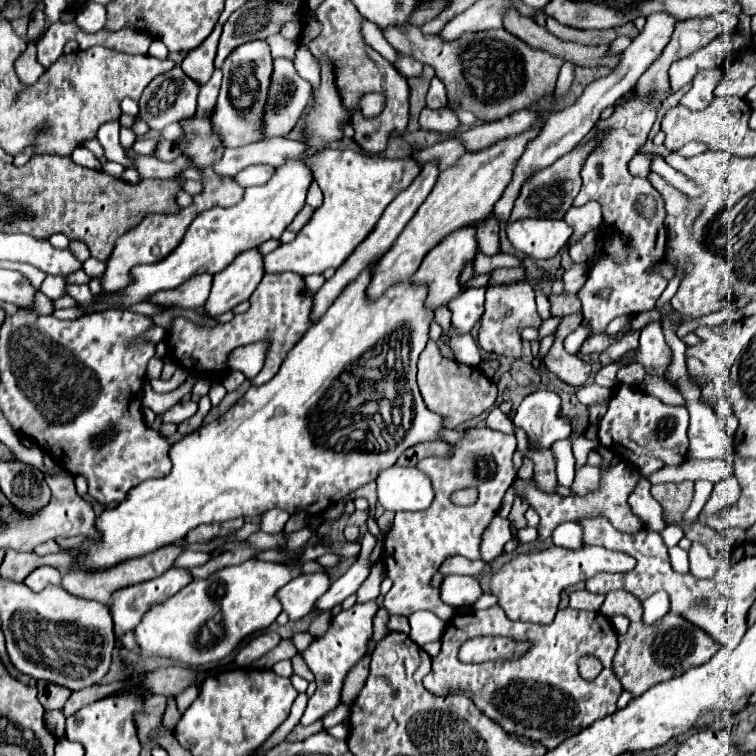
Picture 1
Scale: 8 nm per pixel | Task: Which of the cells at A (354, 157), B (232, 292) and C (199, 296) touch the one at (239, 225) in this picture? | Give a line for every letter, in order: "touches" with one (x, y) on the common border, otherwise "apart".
A: touches (310, 168)
B: touches (233, 259)
C: touches (179, 284)

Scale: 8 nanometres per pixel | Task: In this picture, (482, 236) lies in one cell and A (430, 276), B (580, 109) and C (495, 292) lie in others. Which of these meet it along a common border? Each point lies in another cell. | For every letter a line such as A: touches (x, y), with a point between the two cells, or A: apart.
A: touches (475, 237)
B: touches (495, 217)
C: apart

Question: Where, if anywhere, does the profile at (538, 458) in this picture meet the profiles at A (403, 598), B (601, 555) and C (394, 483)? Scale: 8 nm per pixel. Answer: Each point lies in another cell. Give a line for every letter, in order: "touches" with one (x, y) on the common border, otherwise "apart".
A: touches (515, 441)
B: apart
C: apart

